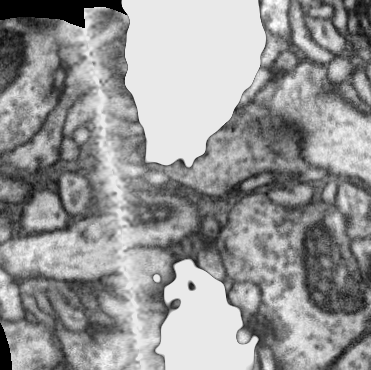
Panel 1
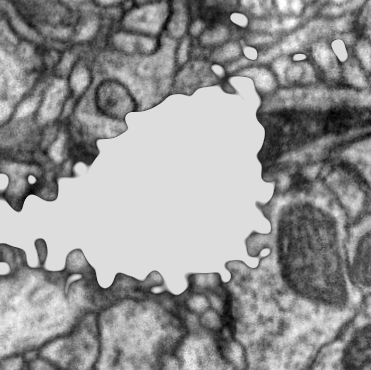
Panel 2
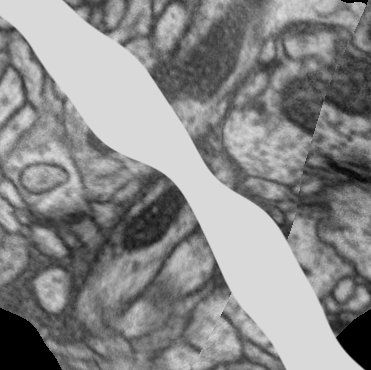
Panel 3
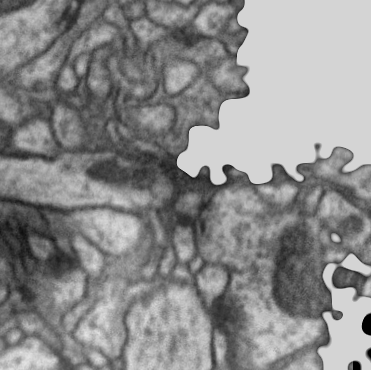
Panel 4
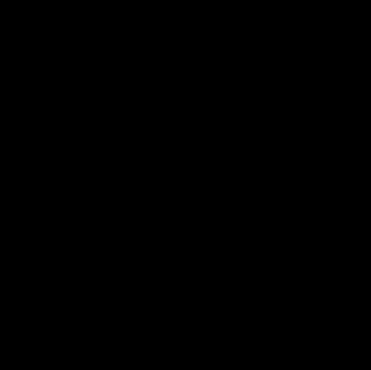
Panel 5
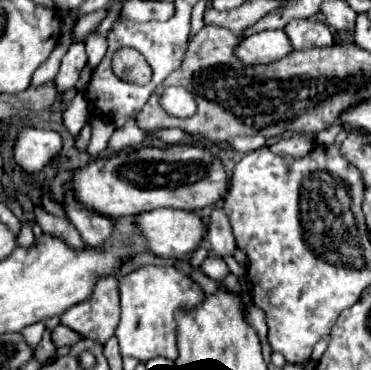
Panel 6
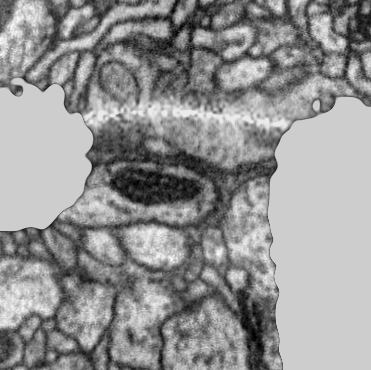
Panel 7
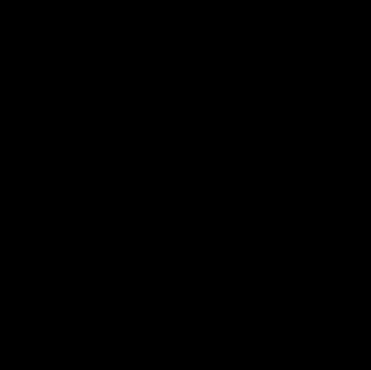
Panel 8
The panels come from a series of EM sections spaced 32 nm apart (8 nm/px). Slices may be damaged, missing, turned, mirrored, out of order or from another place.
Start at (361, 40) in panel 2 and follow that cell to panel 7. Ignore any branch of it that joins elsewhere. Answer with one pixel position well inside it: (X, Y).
(370, 59)

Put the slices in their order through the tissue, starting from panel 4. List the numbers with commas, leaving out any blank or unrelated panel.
4, 1, 7, 3, 6, 2

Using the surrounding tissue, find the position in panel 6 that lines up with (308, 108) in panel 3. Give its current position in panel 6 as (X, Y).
(318, 204)

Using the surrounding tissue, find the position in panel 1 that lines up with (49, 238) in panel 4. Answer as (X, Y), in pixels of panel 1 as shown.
(81, 309)

